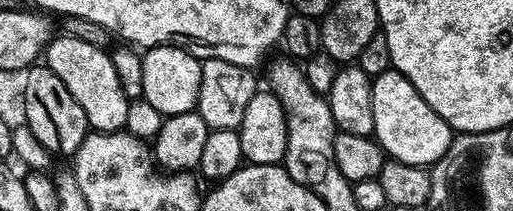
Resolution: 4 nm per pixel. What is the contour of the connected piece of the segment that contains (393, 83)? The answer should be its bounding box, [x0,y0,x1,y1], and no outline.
[371,68,455,167]

